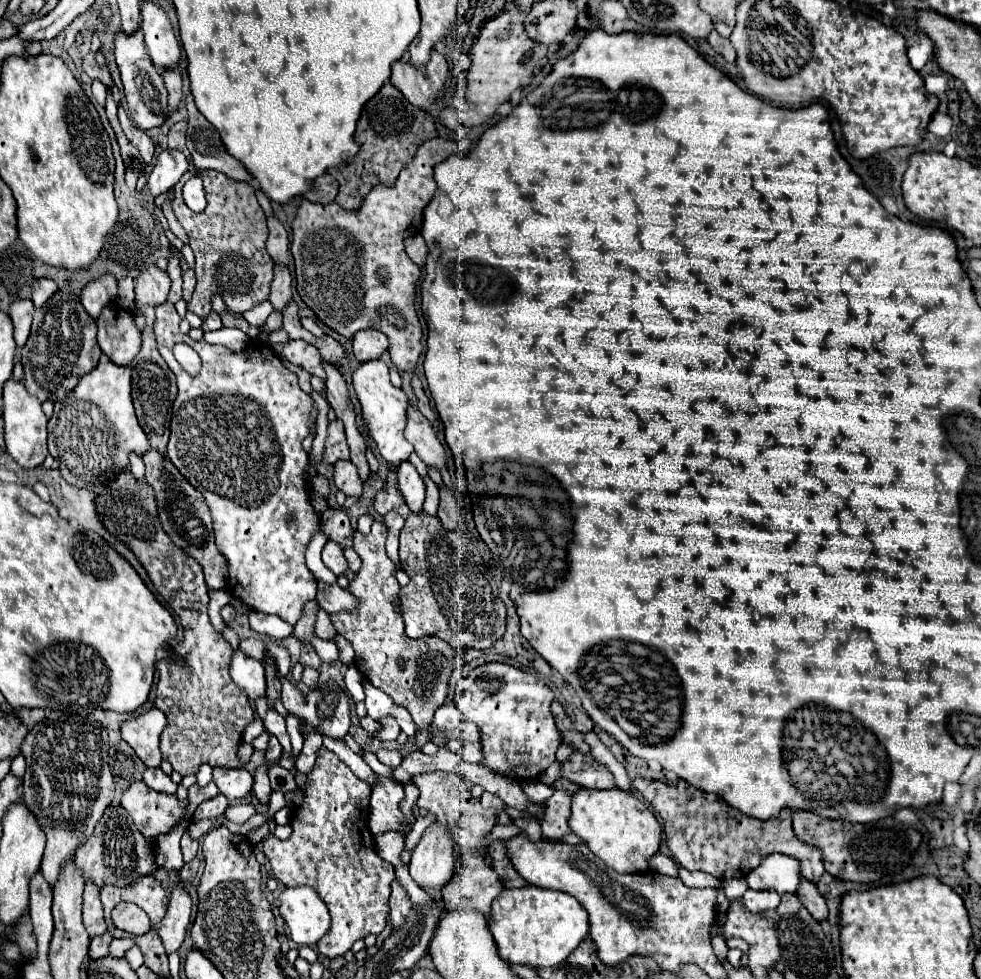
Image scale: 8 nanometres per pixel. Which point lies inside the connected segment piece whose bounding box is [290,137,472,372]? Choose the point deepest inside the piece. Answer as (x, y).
(351, 270)

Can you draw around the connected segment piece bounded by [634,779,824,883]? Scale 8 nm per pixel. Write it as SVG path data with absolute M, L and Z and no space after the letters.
M636 779L634 787L660 813L668 849L672 851L676 863L690 871L704 871L716 879L728 881L734 877L746 877L766 855L784 853L800 861L800 873L804 879L816 883L824 875L822 853L796 839L790 819L792 811L788 809L774 819L760 821L732 809L722 799L708 801L702 791L678 791L674 785L644 779Z

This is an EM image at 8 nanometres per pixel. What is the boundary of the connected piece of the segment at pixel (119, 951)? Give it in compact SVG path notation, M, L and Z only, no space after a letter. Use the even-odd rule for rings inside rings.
M114 939L114 941L110 943L110 955L114 955L114 957L124 957L126 951L128 951L132 945L134 945L132 939Z

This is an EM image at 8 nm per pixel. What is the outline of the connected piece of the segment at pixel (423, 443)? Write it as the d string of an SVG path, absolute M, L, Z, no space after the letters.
M408 405L406 415L408 415L408 419L406 419L404 437L414 445L414 451L426 465L442 469L446 465L446 453L434 433L430 421L412 405Z

